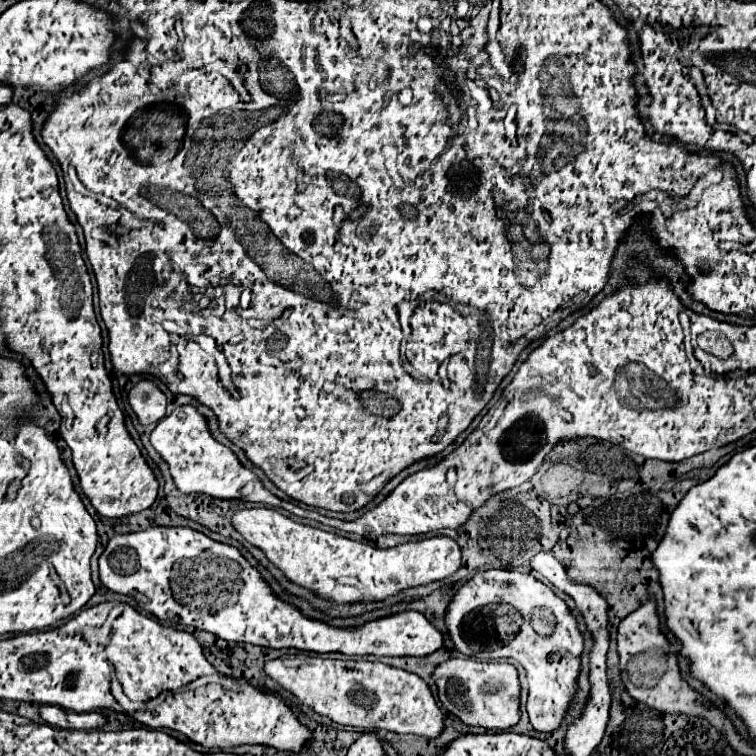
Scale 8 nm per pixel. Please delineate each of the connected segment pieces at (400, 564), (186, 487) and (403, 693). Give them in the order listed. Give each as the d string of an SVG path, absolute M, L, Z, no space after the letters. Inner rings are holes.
M267 506L249 508L249 512L235 512L233 526L243 534L245 540L259 546L289 580L337 604L355 600L383 600L409 586L421 586L447 578L461 566L461 550L457 542L443 534L423 540L409 540L393 548L377 548L367 542L349 540L333 532L299 524ZM443 558L447 560L445 564L439 562ZM349 584L357 588L351 588Z
M191 404L177 406L169 416L165 416L153 430L151 444L169 464L177 488L185 494L193 492L209 494L213 498L243 498L243 488L249 482L259 480L259 476L245 468L227 446L213 438L207 418Z
M305 652L267 660L263 670L283 690L341 726L365 730L383 728L427 738L435 738L443 730L443 714L429 686L417 674L407 670L387 666L377 660L329 660Z

